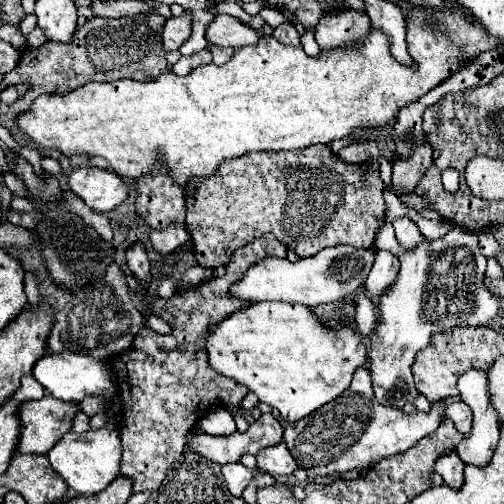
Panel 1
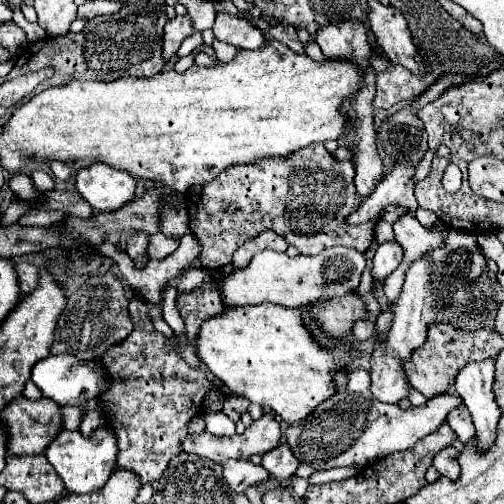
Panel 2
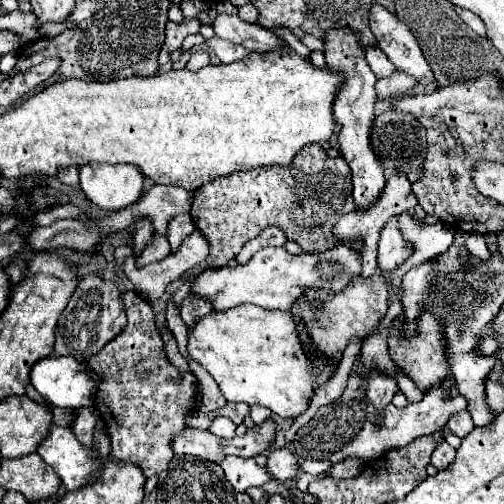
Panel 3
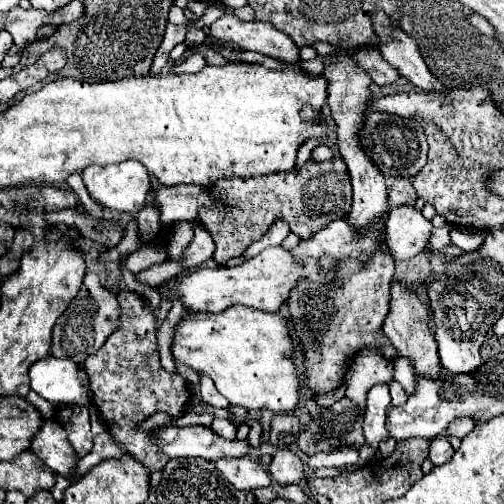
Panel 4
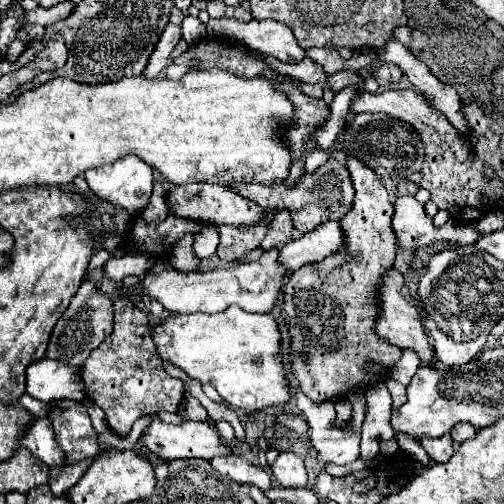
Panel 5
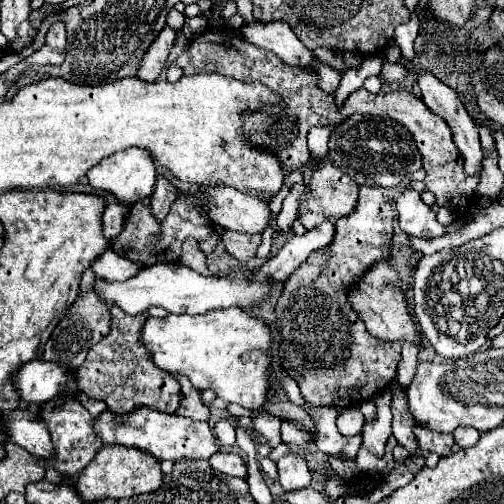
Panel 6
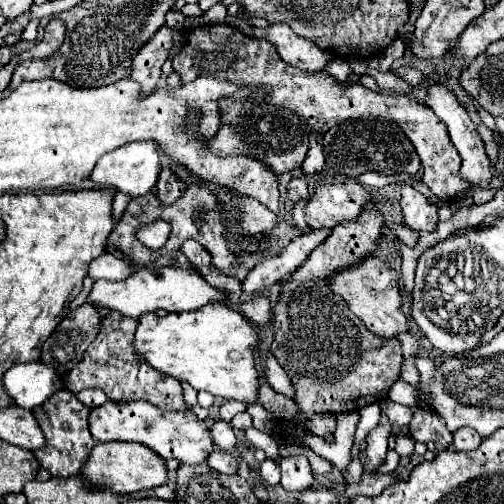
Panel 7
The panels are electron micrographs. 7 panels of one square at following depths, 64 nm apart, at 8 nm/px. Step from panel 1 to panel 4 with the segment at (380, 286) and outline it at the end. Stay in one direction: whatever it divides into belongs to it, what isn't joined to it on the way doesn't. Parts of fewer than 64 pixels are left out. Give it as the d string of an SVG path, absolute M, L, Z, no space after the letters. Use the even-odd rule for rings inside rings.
M416 206L394 208L386 224L386 244L394 260L408 260L422 252L432 238L432 222Z

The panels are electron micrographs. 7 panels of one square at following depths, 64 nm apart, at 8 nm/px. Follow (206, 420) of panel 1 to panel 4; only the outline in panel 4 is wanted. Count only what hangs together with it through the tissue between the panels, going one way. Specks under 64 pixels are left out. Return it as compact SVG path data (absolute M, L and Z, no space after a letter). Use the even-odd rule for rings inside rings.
M216 418L216 420L212 422L212 428L216 430L216 434L220 434L220 436L226 438L226 440L234 440L234 438L236 438L236 426L230 424L228 420Z

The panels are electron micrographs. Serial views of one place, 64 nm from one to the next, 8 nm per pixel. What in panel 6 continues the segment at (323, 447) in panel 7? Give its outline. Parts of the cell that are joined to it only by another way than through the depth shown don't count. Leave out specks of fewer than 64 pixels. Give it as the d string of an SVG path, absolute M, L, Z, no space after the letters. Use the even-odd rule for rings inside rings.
M348 408L344 412L338 414L338 430L344 438L350 438L350 436L356 436L360 434L362 426L364 426L364 416L358 408ZM283 421L281 423L281 434L283 442L290 442L292 445L298 446L307 446L308 444L312 444L314 446L314 442L312 442L312 436L307 432L296 428L293 423L288 421Z

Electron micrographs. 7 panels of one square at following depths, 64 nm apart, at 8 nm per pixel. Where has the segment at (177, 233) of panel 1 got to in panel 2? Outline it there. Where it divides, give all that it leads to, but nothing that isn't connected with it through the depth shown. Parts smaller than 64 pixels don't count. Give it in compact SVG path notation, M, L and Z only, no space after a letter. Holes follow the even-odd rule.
M154 234L150 244L148 244L148 258L166 258L168 254L172 254L178 248L178 240L168 240L164 234Z

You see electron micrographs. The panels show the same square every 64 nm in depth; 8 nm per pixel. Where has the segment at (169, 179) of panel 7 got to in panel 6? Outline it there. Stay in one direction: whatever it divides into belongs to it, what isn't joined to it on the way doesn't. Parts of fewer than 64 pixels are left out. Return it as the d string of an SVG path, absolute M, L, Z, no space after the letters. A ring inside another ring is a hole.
M158 176L156 188L154 188L154 194L152 194L152 202L150 202L154 216L156 216L158 220L162 220L162 218L168 214L172 202L174 202L178 196L180 196L180 190L178 190L176 186L172 186L172 182L170 182L168 178Z

